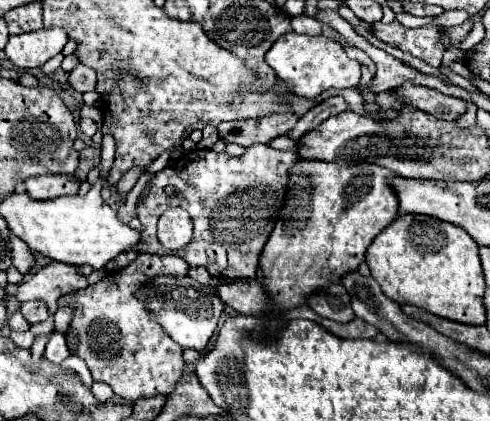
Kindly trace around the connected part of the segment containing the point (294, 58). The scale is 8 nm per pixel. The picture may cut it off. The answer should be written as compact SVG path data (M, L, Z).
M287 32L269 48L265 60L275 70L279 82L287 84L293 94L305 96L309 100L317 98L329 88L353 88L359 84L361 78L359 64L347 58L341 44L327 36L305 36L297 32Z

